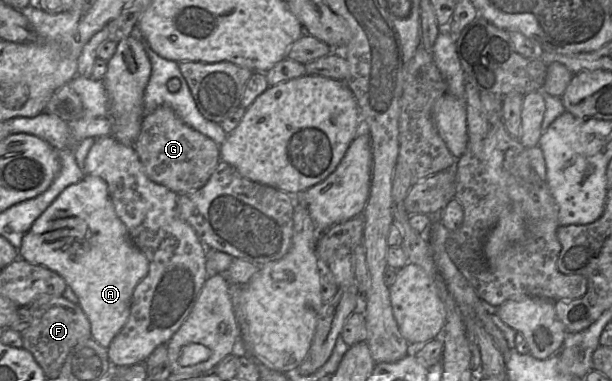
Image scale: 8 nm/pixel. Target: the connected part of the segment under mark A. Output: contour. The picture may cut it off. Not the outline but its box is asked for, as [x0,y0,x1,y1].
[18,175,149,349]

